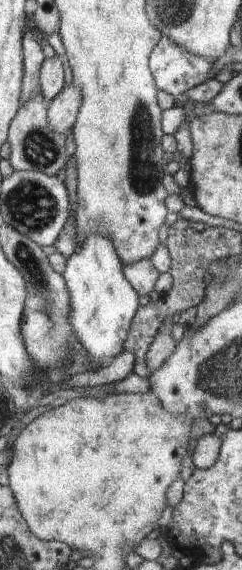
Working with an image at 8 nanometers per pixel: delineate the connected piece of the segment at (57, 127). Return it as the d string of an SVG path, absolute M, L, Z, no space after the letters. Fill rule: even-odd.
M70 84L47 106L47 120L54 134L68 134L77 120L82 105L80 88Z

